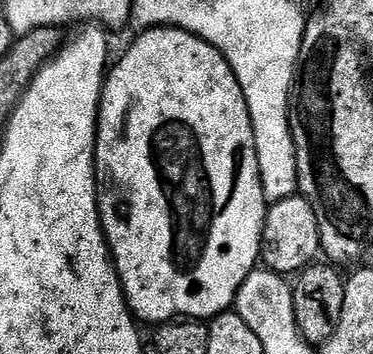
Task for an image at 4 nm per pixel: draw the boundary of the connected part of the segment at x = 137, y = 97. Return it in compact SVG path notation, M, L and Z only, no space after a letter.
M177 26L150 27L137 36L134 48L109 68L102 89L102 102L98 108L98 140L94 172L98 175L98 211L102 215L102 231L110 249L112 262L118 271L122 291L130 310L143 324L161 325L179 317L209 321L223 311L231 310L240 285L259 266L262 253L262 234L266 224L268 204L260 181L260 165L256 161L256 141L252 133L252 117L236 81L236 73L228 61L212 45L190 31Z

